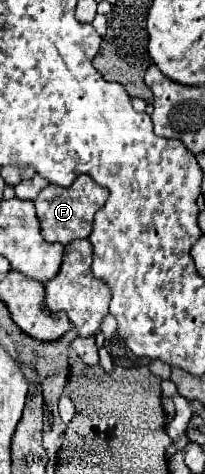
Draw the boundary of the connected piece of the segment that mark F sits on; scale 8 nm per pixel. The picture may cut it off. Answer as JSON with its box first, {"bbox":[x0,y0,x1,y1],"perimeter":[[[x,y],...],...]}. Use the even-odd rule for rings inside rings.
{"bbox":[33,175,109,243],"perimeter":[[[79,175],[71,187],[59,187],[49,183],[33,201],[37,209],[37,219],[43,229],[43,237],[49,243],[71,243],[75,239],[85,239],[91,233],[93,215],[105,205],[109,197],[109,191],[101,185],[97,185],[89,175]]]}

